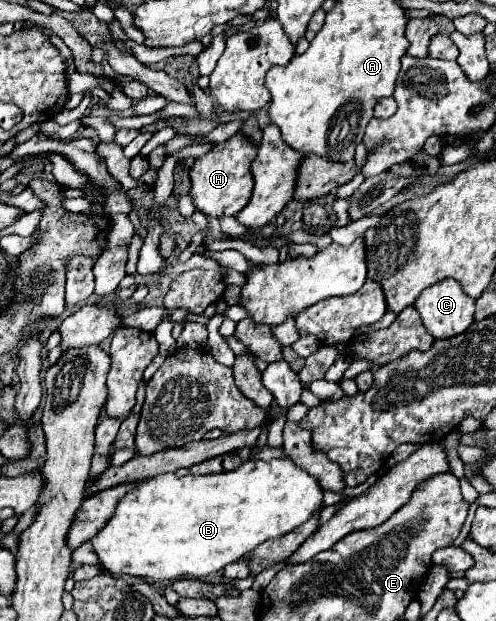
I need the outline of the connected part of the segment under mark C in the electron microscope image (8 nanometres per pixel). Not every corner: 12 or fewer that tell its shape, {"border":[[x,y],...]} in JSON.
{"border":[[454,278],[416,298],[434,338],[458,336],[474,318],[474,300]]}

